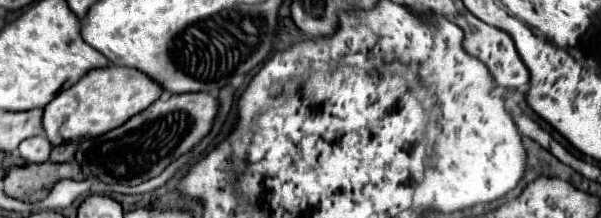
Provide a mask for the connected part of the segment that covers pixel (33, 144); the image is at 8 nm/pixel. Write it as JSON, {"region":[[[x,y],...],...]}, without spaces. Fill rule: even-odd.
{"region":[[[44,134],[34,136],[34,138],[26,138],[20,146],[18,146],[18,154],[24,158],[26,164],[32,162],[46,162],[50,156],[50,142]]]}

